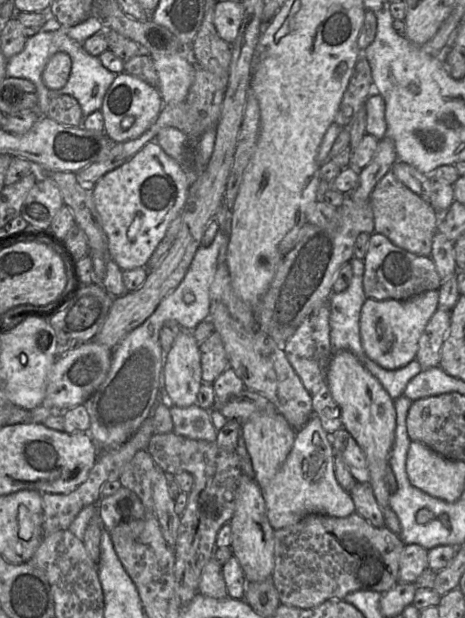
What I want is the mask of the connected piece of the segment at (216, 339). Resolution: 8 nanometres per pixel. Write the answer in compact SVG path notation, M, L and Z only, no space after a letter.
M213 332L200 346L202 383L213 382L229 367L229 360L220 335Z

